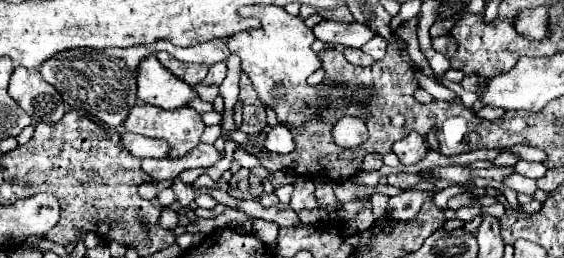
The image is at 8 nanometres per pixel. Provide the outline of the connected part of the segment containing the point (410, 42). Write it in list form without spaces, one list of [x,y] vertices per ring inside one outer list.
[[[416,16],[406,22],[403,22],[395,31],[398,36],[404,42],[406,41],[408,53],[412,61],[416,65],[420,65],[422,72],[428,77],[433,77],[434,74],[429,66],[428,61],[422,54],[417,38],[417,24],[419,16]]]

